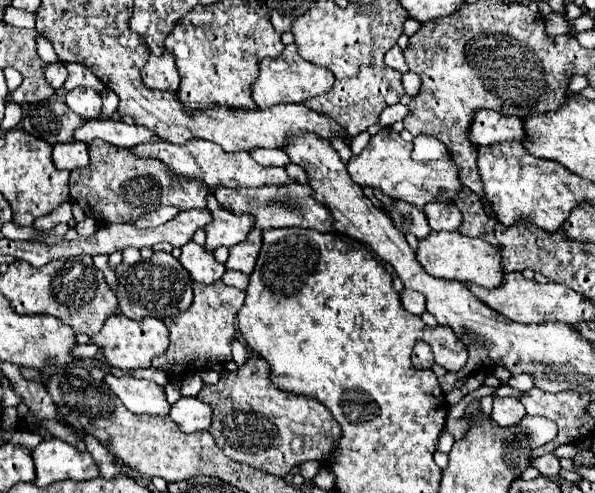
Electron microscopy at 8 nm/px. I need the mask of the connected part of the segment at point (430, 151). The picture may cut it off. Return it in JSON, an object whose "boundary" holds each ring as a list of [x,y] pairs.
{"boundary":[[[416,136],[413,139],[412,158],[416,161],[433,161],[446,154],[446,146],[430,136]]]}

